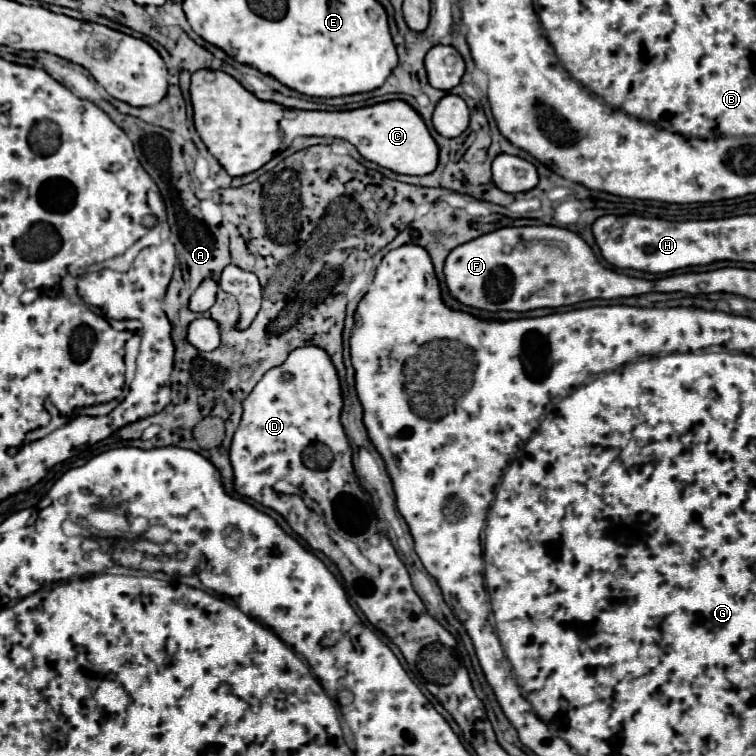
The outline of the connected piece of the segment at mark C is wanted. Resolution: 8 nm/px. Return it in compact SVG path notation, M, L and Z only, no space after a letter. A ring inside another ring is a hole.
M208 69L192 75L190 101L200 139L232 177L260 169L296 137L310 135L346 139L364 159L400 175L428 175L438 165L436 141L430 137L422 117L404 101L384 101L354 111L298 111L260 101L228 73ZM362 139L368 143L362 143Z

